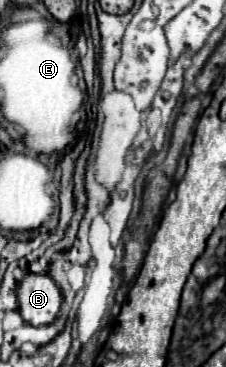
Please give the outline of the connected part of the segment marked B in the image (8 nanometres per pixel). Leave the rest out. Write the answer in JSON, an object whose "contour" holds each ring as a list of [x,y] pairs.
{"contour":[[[28,273],[20,281],[16,295],[18,295],[20,315],[28,325],[34,327],[52,323],[62,305],[62,293],[48,275]]]}

